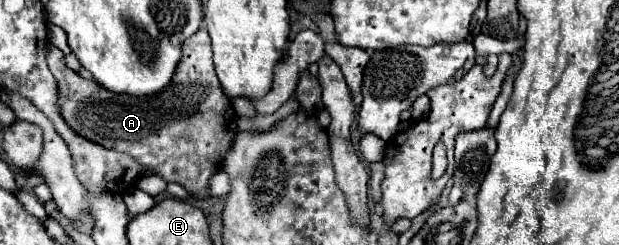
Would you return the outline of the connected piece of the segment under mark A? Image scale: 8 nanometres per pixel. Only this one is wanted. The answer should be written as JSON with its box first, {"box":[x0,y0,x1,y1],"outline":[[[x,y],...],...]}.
{"box":[46,27,236,199],"outline":[[[204,27],[182,43],[182,57],[172,83],[152,97],[112,93],[92,79],[80,77],[64,63],[64,53],[46,45],[46,61],[58,81],[58,105],[66,123],[82,137],[106,149],[132,155],[140,165],[152,167],[164,181],[180,183],[198,199],[208,197],[208,179],[216,173],[222,155],[236,137],[236,113],[224,95],[212,67],[210,37]]]}

